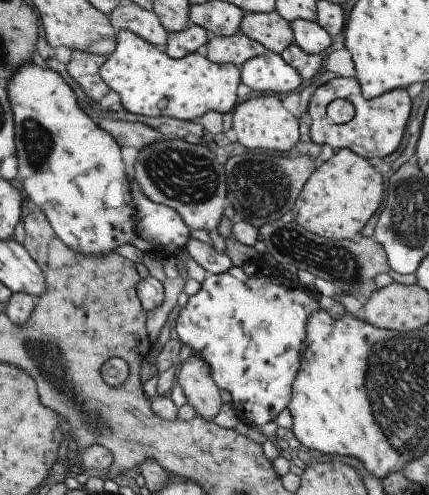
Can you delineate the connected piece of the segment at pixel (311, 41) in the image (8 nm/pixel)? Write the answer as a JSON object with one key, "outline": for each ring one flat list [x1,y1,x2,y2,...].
{"outline":[[296,19,289,23,294,33,294,42,308,55,320,55,333,42,330,35,315,21]]}

